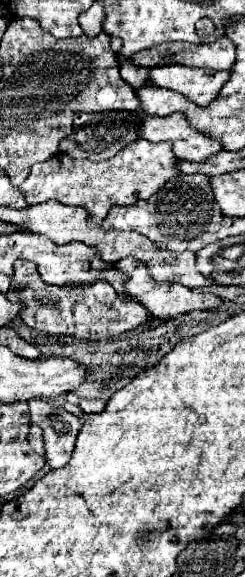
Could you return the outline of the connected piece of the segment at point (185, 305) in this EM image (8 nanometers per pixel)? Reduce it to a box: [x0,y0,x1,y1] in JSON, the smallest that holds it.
[114,257,222,319]

